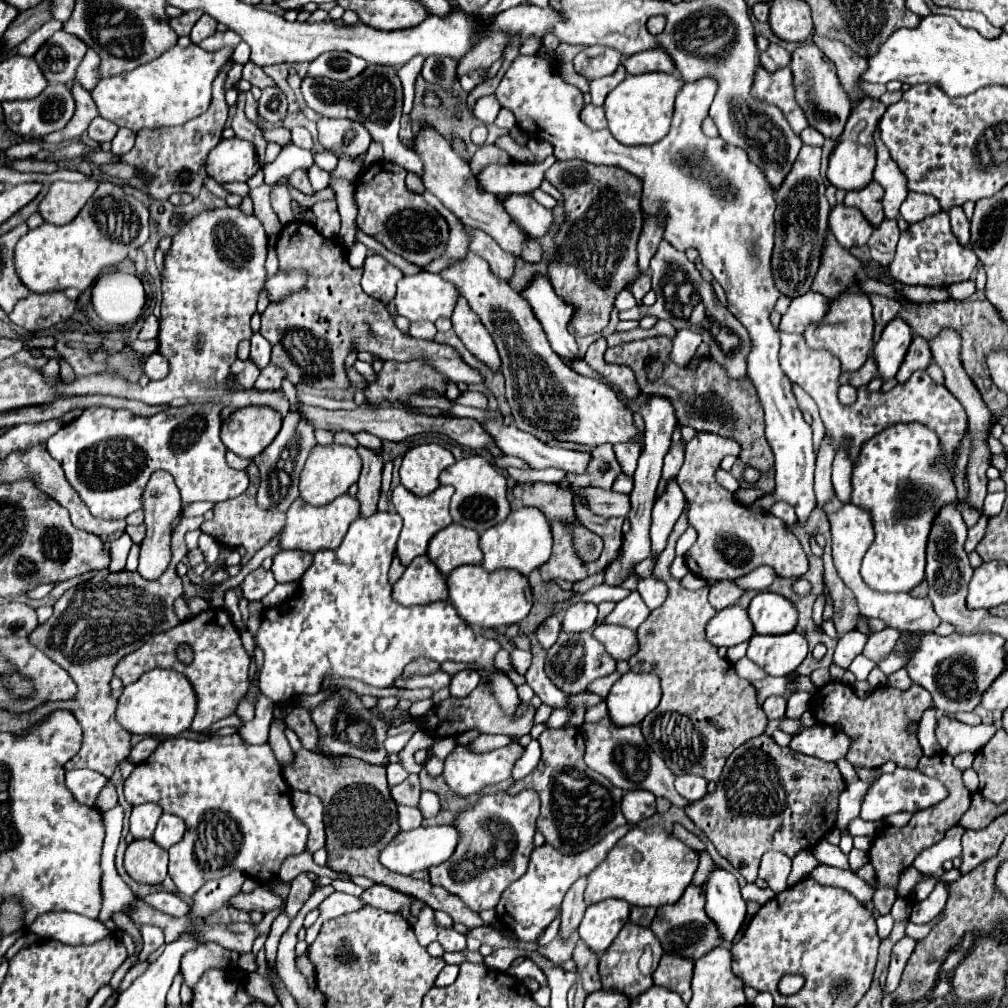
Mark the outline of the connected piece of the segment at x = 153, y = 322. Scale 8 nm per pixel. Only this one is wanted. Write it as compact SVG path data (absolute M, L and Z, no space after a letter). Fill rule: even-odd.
M148 316L148 318L144 320L144 326L142 326L138 338L140 338L140 340L152 340L152 338L156 338L156 336L158 336L158 320L156 320L156 316Z

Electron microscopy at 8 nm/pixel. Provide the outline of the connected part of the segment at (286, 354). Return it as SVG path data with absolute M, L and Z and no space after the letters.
M292 222L282 228L278 238L280 268L304 268L308 272L308 284L298 294L292 294L284 302L270 304L262 314L260 334L272 346L272 364L286 368L292 384L306 382L320 390L344 390L348 388L348 376L344 360L354 348L356 352L370 352L380 360L414 360L414 356L430 356L434 368L446 372L452 382L480 384L482 376L466 366L454 348L436 344L430 340L416 340L402 334L388 314L386 306L370 296L360 286L362 270L350 268L346 262L346 250L338 242L324 242L326 238L316 232L308 222Z

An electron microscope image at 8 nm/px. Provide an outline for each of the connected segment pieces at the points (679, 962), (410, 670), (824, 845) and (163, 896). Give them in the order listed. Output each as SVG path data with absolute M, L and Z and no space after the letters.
M664 954L658 968L652 974L654 984L678 992L682 996L682 1000L688 1004L692 998L692 990L690 990L692 966L694 966L694 962L690 958Z
M418 658L418 660L412 660L406 668L404 668L404 678L408 676L414 676L414 674L432 674L440 668L438 662L430 660L430 658Z
M825 838L812 849L814 856L823 864L840 869L849 869L848 857L838 846L830 844Z
M160 890L160 892L154 892L154 894L146 896L144 900L150 906L154 906L154 908L158 908L158 910L170 914L170 916L186 916L190 912L190 906L186 904L186 900L178 894L172 894L172 892Z

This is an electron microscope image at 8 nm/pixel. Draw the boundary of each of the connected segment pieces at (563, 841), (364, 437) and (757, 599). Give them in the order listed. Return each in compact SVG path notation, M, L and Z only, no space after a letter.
M578 728L544 730L538 742L542 748L538 766L526 778L516 780L508 792L516 794L518 790L534 788L540 794L542 808L538 816L538 830L546 836L546 842L554 844L554 848L564 848L566 852L574 854L594 846L598 840L602 840L602 836L626 824L626 818L620 810L624 792L614 788L604 776L586 768L582 760L584 744Z
M356 434L356 440L360 442L360 446L370 448L370 450L376 452L376 454L382 454L382 440L378 440L376 436L370 436L370 434Z
M768 590L752 598L748 616L758 634L788 634L798 622L796 606L788 598Z

